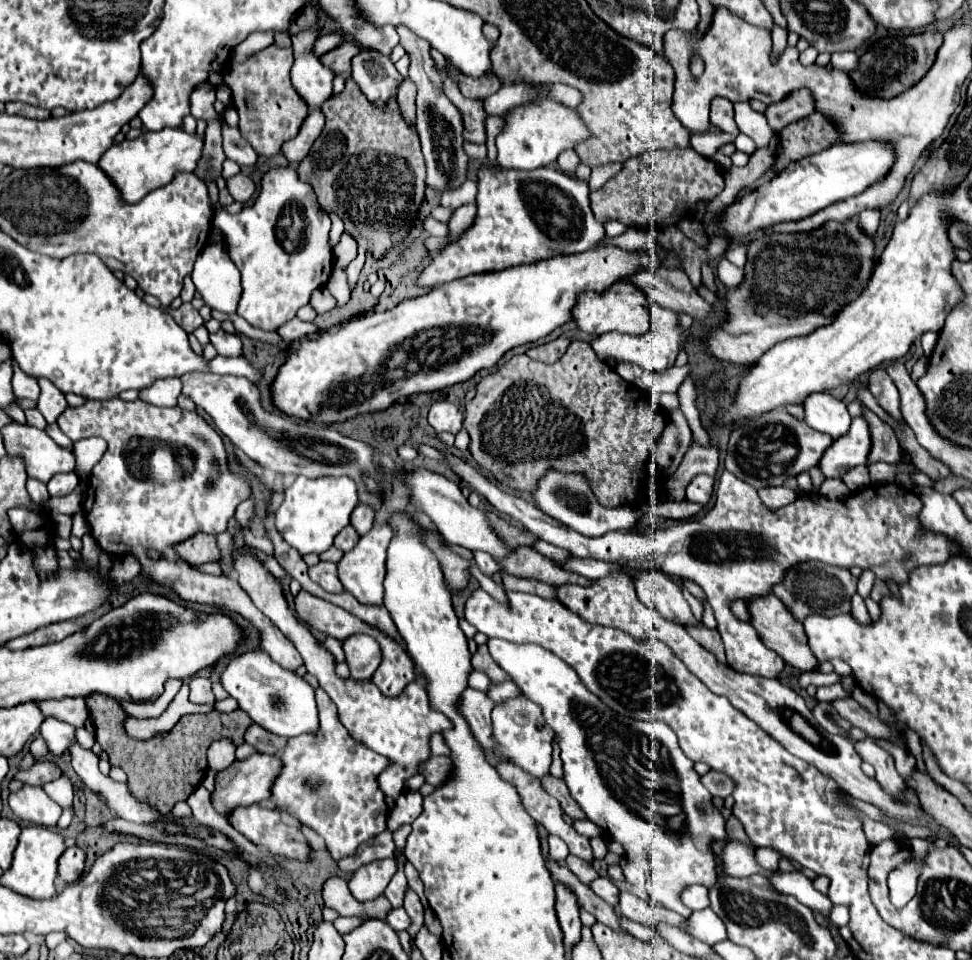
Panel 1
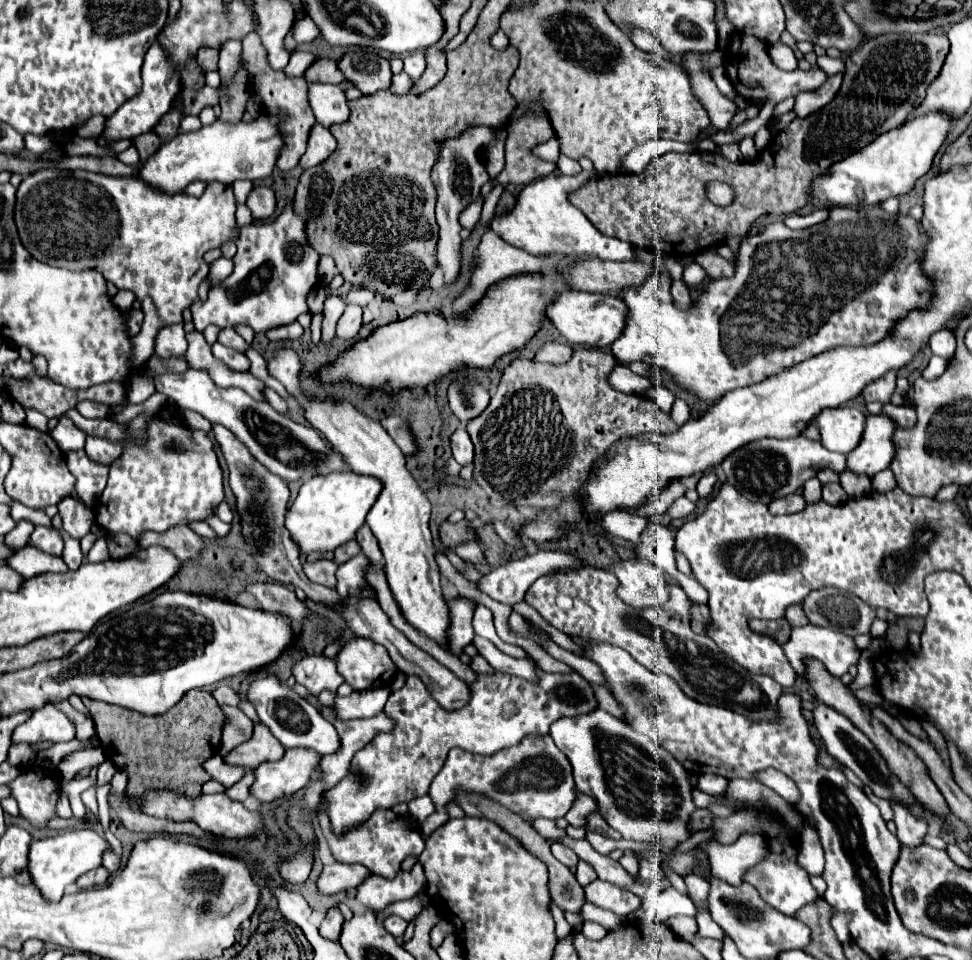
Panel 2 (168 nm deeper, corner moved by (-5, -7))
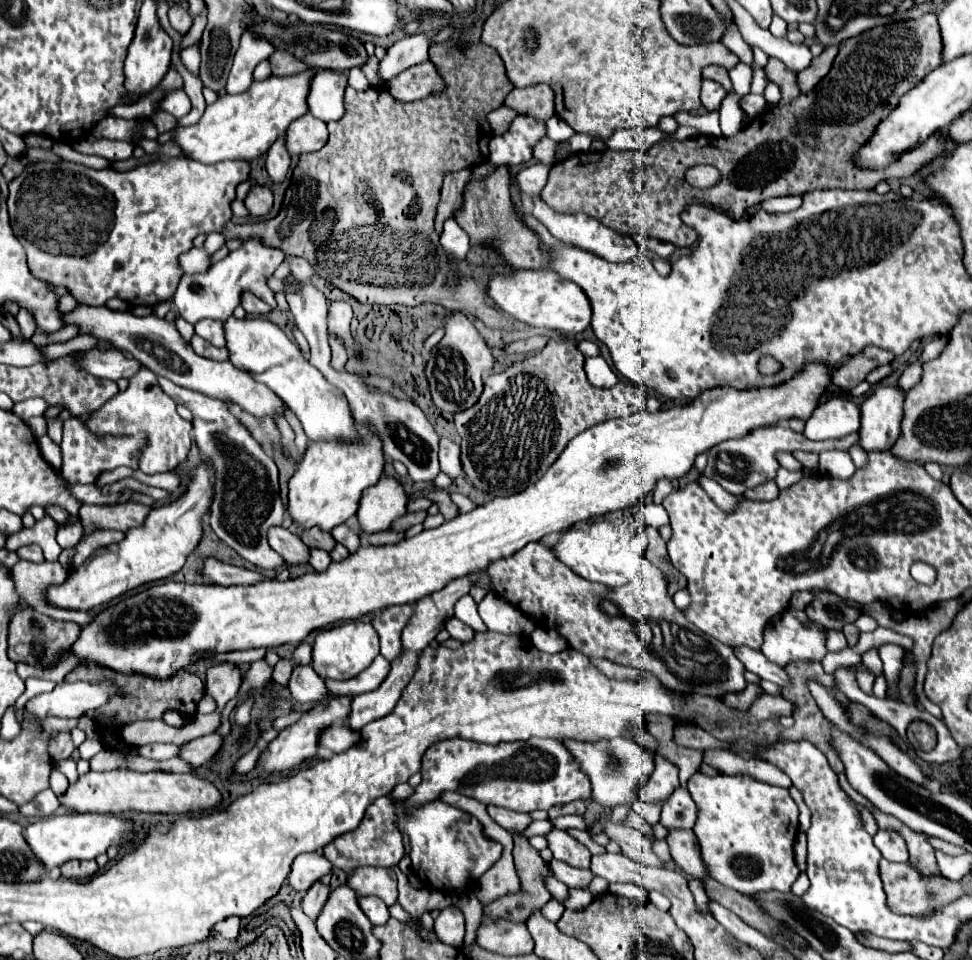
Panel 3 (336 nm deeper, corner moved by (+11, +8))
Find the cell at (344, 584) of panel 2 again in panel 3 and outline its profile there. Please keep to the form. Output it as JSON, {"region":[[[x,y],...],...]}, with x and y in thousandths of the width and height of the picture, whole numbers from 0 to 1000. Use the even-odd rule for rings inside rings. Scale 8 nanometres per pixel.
{"region":[[[319,572],[319,589],[325,595],[335,595],[340,586],[342,586],[342,582],[340,582],[337,574],[333,574],[333,572]]]}

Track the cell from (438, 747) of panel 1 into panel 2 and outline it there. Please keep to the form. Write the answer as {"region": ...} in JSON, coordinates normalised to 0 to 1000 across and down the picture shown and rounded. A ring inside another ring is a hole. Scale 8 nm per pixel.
{"region":[[[543,767],[531,779],[527,777],[506,788],[486,785],[486,783],[477,783],[475,779],[467,779],[461,785],[457,800],[453,802],[449,813],[442,817],[440,827],[449,840],[449,846],[444,846],[432,858],[434,875],[438,875],[449,863],[461,856],[463,850],[459,844],[459,838],[467,835],[473,825],[492,825],[494,829],[502,829],[504,833],[510,833],[523,844],[535,848],[537,854],[543,858],[547,858],[547,854],[551,852],[564,852],[564,854],[578,852],[588,842],[595,829],[595,821],[588,808],[588,798],[584,790],[572,779],[566,767]],[[521,806],[531,808],[531,823],[527,825],[521,825],[514,821],[514,813]]]}

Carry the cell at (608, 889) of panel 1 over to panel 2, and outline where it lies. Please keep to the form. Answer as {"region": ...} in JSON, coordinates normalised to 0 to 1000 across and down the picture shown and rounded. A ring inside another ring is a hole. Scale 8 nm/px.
{"region":[[[611,917],[601,925],[603,938],[615,946],[623,946],[634,950],[636,954],[644,956],[648,950],[654,950],[660,946],[660,940],[656,933],[652,933],[646,927],[640,927],[628,919],[621,917]]]}

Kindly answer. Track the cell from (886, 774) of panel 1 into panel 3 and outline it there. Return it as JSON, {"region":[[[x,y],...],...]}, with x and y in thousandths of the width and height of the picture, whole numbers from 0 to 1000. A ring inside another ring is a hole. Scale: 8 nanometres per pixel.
{"region":[[[903,864],[903,868],[899,870],[899,880],[914,897],[934,897],[932,876],[928,874],[926,868],[918,864]]]}

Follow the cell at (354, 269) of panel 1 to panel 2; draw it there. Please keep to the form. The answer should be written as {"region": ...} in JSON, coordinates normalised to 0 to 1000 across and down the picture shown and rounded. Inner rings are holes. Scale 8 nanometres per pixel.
{"region":[[[358,317],[354,327],[348,333],[346,350],[352,354],[362,354],[362,352],[366,352],[370,340],[372,340],[372,321],[366,317]]]}

